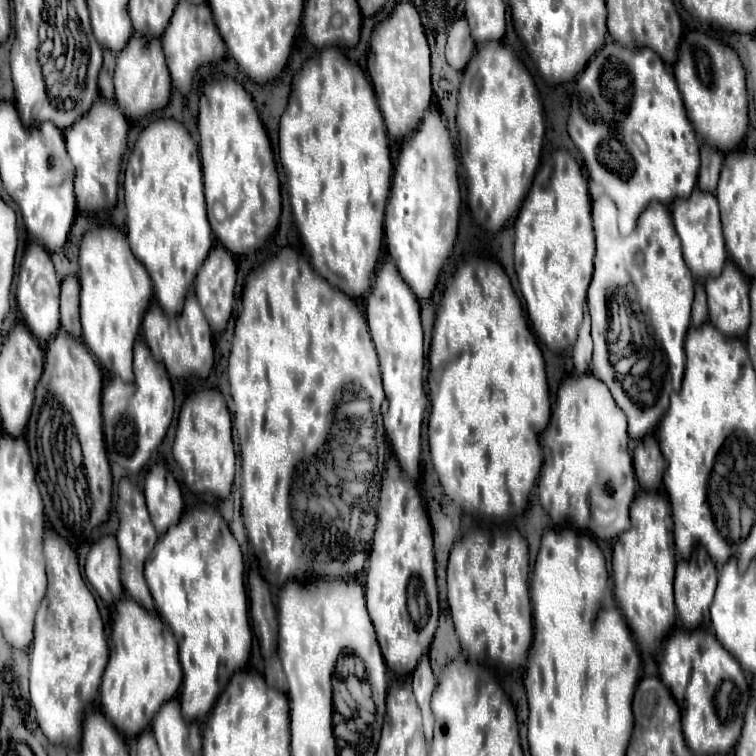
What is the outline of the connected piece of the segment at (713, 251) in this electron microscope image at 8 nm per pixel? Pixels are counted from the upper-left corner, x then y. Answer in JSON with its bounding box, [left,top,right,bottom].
[671,188,727,278]

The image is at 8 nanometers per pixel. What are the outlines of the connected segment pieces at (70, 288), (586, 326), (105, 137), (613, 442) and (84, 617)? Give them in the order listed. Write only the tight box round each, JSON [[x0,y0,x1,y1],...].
[[61,276,81,338],[573,312,593,374],[65,96,129,212],[537,372,637,540],[31,528,109,748]]

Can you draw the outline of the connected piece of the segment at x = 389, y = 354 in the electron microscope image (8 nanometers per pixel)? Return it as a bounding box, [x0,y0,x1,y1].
[365,256,427,480]

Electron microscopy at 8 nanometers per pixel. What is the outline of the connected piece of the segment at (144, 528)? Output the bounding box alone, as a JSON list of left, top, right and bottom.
[117,478,157,612]

